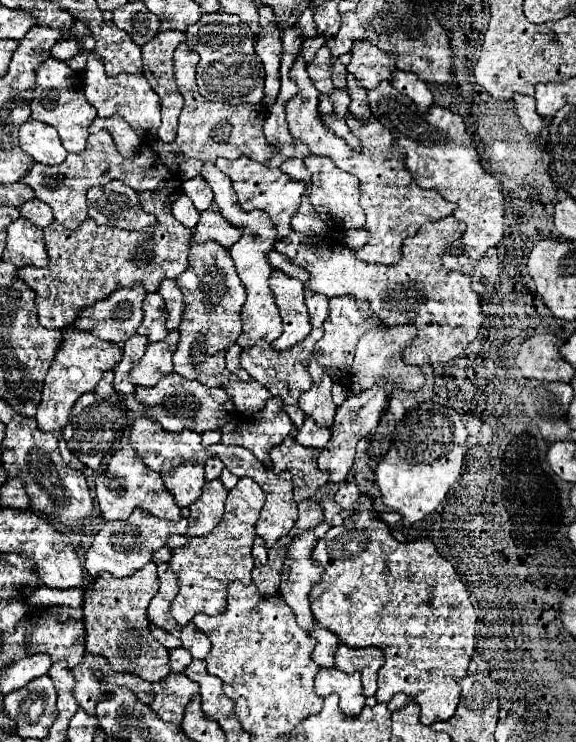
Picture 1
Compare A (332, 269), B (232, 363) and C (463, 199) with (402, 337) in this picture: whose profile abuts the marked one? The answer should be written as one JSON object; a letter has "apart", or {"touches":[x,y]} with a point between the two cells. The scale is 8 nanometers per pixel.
{"A":{"touches":[409,343]},"B":"apart","C":"apart"}

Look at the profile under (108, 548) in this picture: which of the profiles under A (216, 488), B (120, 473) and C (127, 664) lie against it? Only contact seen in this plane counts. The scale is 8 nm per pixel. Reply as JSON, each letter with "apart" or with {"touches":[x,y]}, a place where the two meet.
{"A":{"touches":[171,537]},"B":{"touches":[145,512]},"C":{"touches":[122,576]}}

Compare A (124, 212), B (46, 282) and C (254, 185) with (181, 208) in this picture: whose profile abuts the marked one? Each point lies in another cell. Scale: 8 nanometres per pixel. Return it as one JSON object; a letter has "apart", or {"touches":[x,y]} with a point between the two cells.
{"A":"apart","B":{"touches":[175,217]},"C":"apart"}

